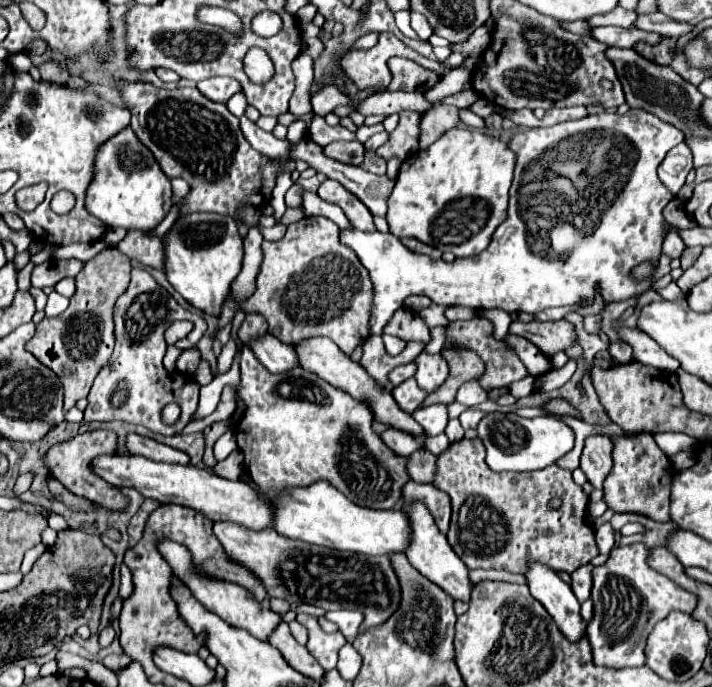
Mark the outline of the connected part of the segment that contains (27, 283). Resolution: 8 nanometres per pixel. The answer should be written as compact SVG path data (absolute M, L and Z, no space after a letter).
M27 263L21 271L19 271L19 275L17 275L17 285L19 285L19 289L23 289L23 291L29 291L31 289L31 269L33 269L35 265L33 263Z

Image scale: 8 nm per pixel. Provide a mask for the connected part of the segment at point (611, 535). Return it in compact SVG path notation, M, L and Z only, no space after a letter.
M603 523L601 529L597 529L597 545L599 545L599 551L603 555L609 555L609 551L613 549L615 545L615 531L611 527L611 523Z

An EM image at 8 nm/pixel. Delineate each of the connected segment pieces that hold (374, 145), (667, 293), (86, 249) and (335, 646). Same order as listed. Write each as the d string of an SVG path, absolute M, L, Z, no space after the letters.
M386 131L374 134L364 143L365 149L367 151L376 151L377 148L387 142L388 136L389 134Z
M673 281L673 283L669 283L665 289L661 289L661 297L663 297L663 299L669 299L669 301L671 301L671 299L673 299L673 301L675 301L675 299L681 301L681 297L687 297L687 293L685 293L683 289L679 289L677 283Z
M103 239L101 241L93 241L93 243L75 243L75 245L59 247L53 253L53 257L55 259L81 259L81 261L89 261L89 259L95 257L95 253L101 253L107 247L111 247L111 245L107 245Z
M299 613L297 621L301 625L305 625L307 631L309 631L309 641L307 641L309 653L321 663L323 669L333 669L335 667L335 655L337 655L337 651L347 643L345 637L341 635L341 631L337 631L337 633L325 633L321 629L321 625L317 623L317 617L307 615L307 613Z

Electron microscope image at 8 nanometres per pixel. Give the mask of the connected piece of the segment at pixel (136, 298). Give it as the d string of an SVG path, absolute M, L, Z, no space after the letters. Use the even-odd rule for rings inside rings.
M133 269L131 271L131 283L129 283L129 289L121 295L121 299L115 303L115 313L113 313L113 321L115 321L115 351L111 355L111 361L107 367L101 369L101 373L95 377L95 383L87 395L87 409L85 409L85 421L125 421L125 423L133 423L133 425L143 425L155 433L161 433L161 435L179 435L183 431L183 427L191 421L191 417L195 415L197 411L197 403L199 403L199 383L193 381L191 375L187 373L181 373L181 371L167 371L163 367L163 357L165 357L167 351L167 343L165 340L165 331L169 329L171 323L175 321L191 321L193 323L193 331L179 339L175 346L181 350L195 347L199 343L199 339L203 337L203 333L207 331L207 323L183 309L161 285L157 285L157 281L143 269ZM175 401L179 407L181 407L181 419L175 423L175 425L163 425L161 419L159 419L159 413L161 409Z

